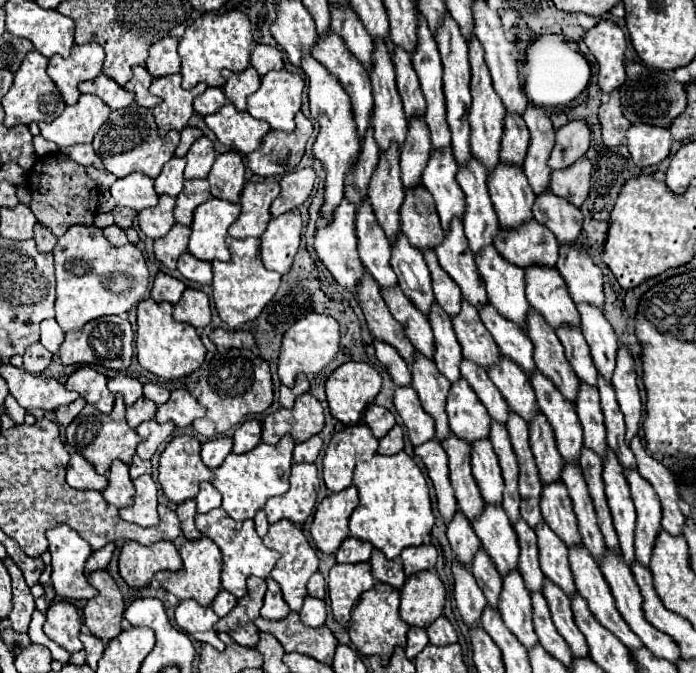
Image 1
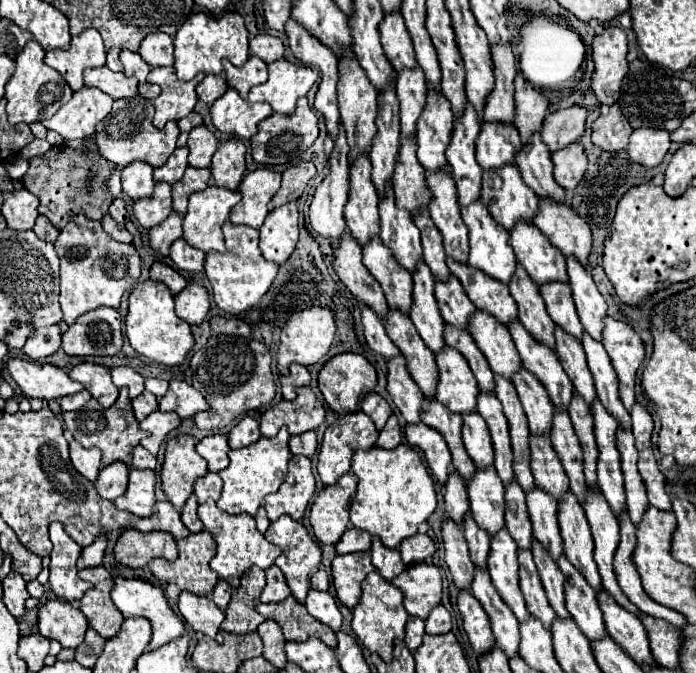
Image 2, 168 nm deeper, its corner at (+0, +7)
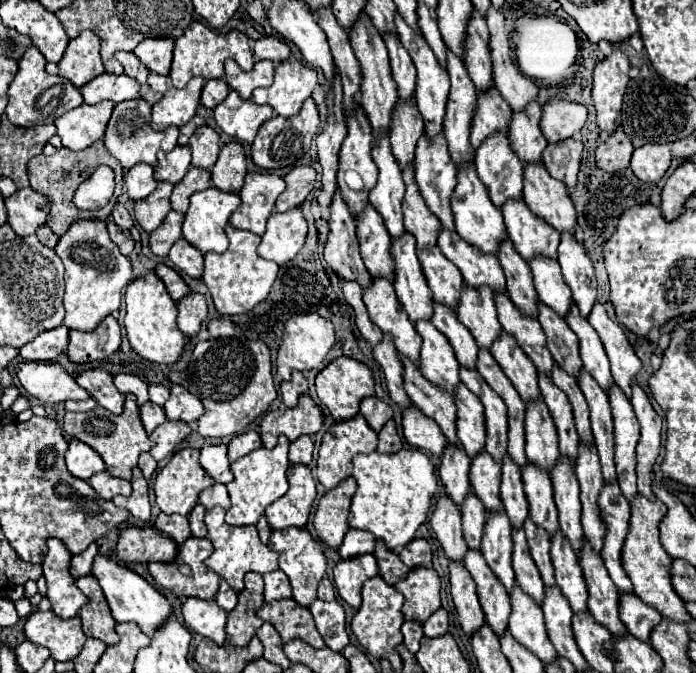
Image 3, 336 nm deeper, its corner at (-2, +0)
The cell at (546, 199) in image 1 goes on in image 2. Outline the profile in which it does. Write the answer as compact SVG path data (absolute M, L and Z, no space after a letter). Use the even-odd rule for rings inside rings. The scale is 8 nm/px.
M534 134L530 146L522 146L518 154L518 170L526 186L538 194L540 200L552 200L566 204L566 190L562 190L552 176L552 158L548 148L542 144L540 134Z

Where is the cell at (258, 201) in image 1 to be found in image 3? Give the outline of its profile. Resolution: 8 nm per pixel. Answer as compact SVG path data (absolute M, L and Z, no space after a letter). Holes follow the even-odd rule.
M248 173L240 191L242 205L232 213L230 223L236 229L246 229L262 235L266 221L274 211L278 195L284 191L284 179L272 173Z

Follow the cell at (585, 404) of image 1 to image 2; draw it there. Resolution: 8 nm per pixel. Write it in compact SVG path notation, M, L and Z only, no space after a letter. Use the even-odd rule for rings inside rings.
M556 326L556 354L562 362L568 378L572 380L574 390L592 408L592 404L596 400L596 386L592 382L592 374L588 370L582 344L574 336L562 332L562 328L558 328L558 326Z

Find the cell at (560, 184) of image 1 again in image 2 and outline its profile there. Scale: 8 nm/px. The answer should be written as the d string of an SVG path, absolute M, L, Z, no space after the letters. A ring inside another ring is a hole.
M574 142L564 150L554 152L552 162L554 162L554 178L558 186L562 186L564 190L574 190L578 182L584 178L588 168L588 158L582 142Z

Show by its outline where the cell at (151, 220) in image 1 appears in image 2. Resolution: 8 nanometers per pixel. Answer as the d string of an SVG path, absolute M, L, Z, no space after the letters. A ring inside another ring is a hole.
M158 182L150 198L140 198L134 202L134 216L146 228L154 228L164 222L172 212L172 188L166 182Z

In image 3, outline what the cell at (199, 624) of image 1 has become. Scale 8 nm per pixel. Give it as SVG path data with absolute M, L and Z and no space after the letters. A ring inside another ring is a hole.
M188 597L182 605L182 615L188 629L212 639L216 645L224 645L228 613L220 609L216 601Z

